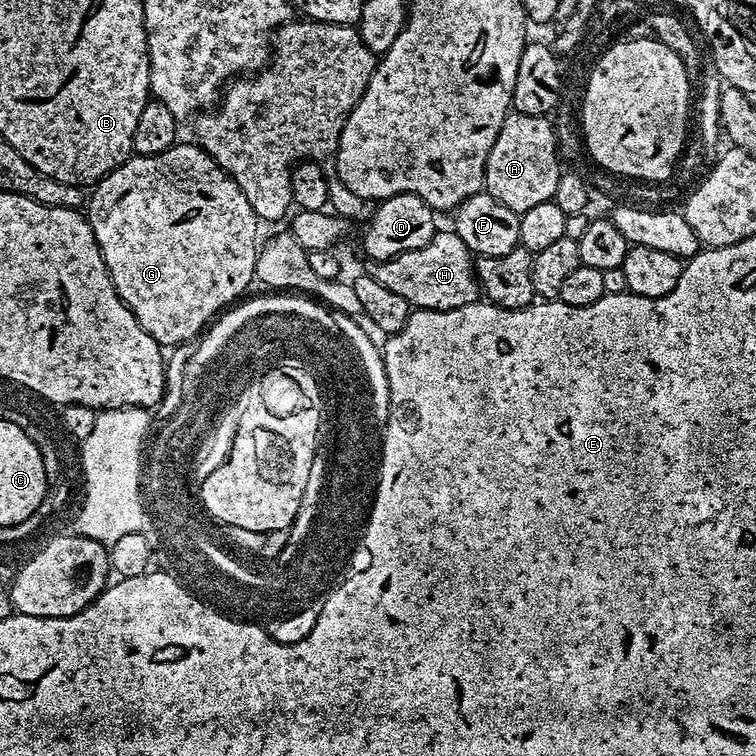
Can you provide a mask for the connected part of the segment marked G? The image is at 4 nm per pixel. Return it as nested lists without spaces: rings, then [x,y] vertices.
[[[177,142],[170,150],[153,156],[138,156],[135,154],[129,156],[114,171],[96,181],[91,189],[90,199],[86,204],[86,219],[89,226],[92,227],[94,238],[98,242],[100,253],[106,262],[108,273],[112,275],[112,281],[122,298],[122,302],[126,302],[126,306],[134,314],[134,318],[138,318],[142,330],[146,330],[146,334],[150,334],[150,338],[157,340],[161,346],[184,344],[187,340],[192,339],[195,341],[213,323],[214,317],[223,313],[229,306],[235,305],[244,296],[242,294],[247,290],[248,283],[253,283],[256,274],[256,253],[258,251],[258,239],[256,240],[257,216],[251,209],[245,195],[242,194],[242,190],[239,189],[238,184],[234,182],[231,174],[224,172],[216,164],[215,158],[208,156],[207,152],[195,142],[189,142],[189,144]]]

